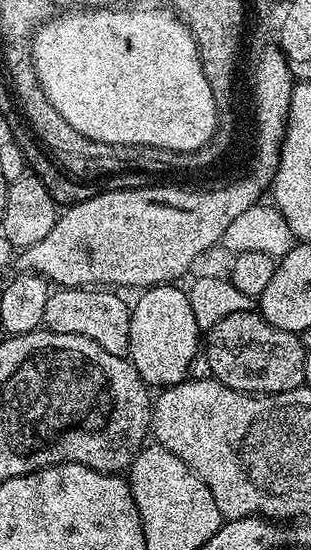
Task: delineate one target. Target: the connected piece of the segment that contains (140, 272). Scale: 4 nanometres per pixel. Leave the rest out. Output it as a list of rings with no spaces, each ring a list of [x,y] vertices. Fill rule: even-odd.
[[[273,48],[273,50],[264,50],[260,54],[260,59],[256,62],[256,75],[252,78],[252,94],[256,97],[256,155],[252,158],[252,171],[245,178],[240,178],[237,182],[232,182],[229,186],[220,186],[217,190],[183,190],[180,186],[140,186],[137,190],[108,190],[98,192],[90,200],[80,202],[76,206],[69,206],[57,217],[54,228],[50,228],[49,234],[43,240],[38,240],[38,244],[23,247],[18,254],[19,269],[24,272],[39,274],[41,278],[48,279],[49,283],[56,288],[120,288],[116,286],[140,286],[147,288],[150,286],[163,286],[165,284],[175,283],[176,278],[180,278],[192,265],[196,258],[200,258],[212,245],[219,243],[224,237],[226,228],[230,228],[230,223],[242,216],[246,208],[257,205],[261,201],[260,193],[267,191],[271,187],[272,179],[276,177],[276,169],[280,167],[280,149],[284,147],[284,133],[288,127],[288,109],[290,108],[290,96],[294,85],[292,78],[293,67],[287,58],[284,57],[283,50]]]

